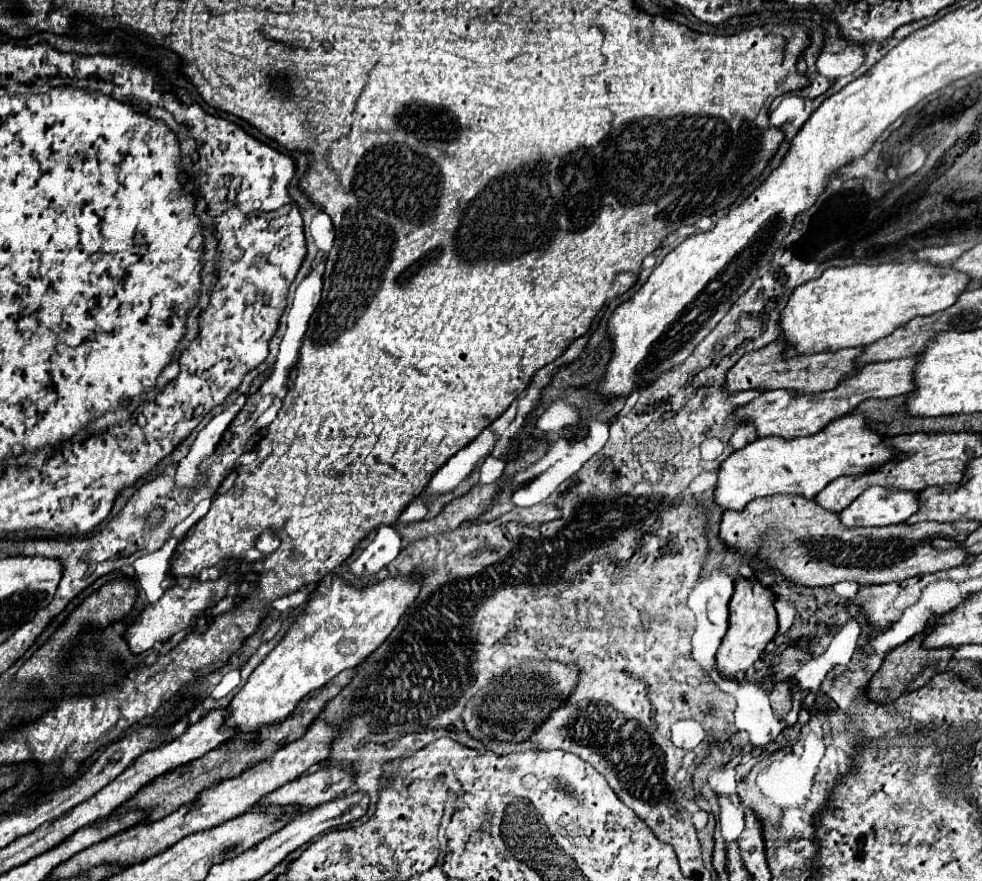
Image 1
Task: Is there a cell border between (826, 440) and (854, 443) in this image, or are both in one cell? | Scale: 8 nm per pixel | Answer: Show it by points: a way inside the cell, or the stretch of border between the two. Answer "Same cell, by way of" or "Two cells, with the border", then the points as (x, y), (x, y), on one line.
Same cell, by way of (840, 445)

